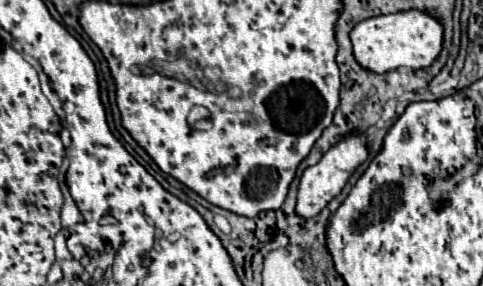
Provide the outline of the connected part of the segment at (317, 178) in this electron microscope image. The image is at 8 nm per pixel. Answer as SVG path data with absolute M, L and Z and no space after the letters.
M351 133L349 137L345 137L341 143L337 143L335 147L331 147L317 165L307 167L299 179L299 187L297 187L297 205L295 205L295 213L303 219L311 219L315 217L333 197L339 195L339 191L345 187L349 175L367 159L367 147L365 147L365 137L359 133Z

